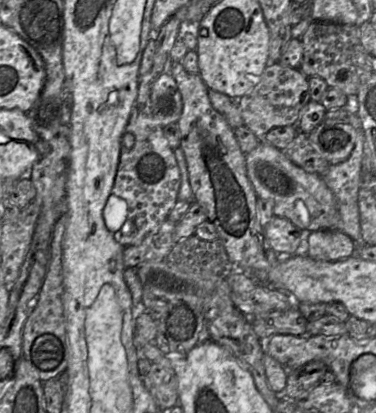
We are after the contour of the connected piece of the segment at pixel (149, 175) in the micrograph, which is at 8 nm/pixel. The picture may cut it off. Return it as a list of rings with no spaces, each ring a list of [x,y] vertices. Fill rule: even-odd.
[[[172,16],[161,27],[156,40],[157,49],[152,70],[145,76],[140,76],[138,96],[125,128],[125,132],[134,135],[135,143],[132,148],[121,147],[120,161],[111,191],[111,194],[121,197],[128,205],[125,223],[118,233],[112,232],[116,240],[125,247],[139,245],[148,235],[156,233],[178,201],[180,168],[174,150],[164,135],[164,127],[153,115],[151,87],[163,72],[169,70],[172,63],[169,53],[177,39],[180,26],[181,21]]]

